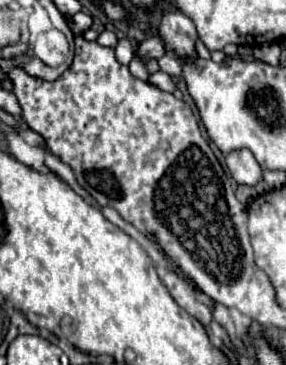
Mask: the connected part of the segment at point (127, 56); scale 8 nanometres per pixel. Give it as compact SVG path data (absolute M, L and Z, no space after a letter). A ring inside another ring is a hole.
M129 40L119 42L115 46L115 54L117 54L117 62L121 62L121 64L127 66L131 62L131 58L133 58L133 46L131 46L131 42Z

